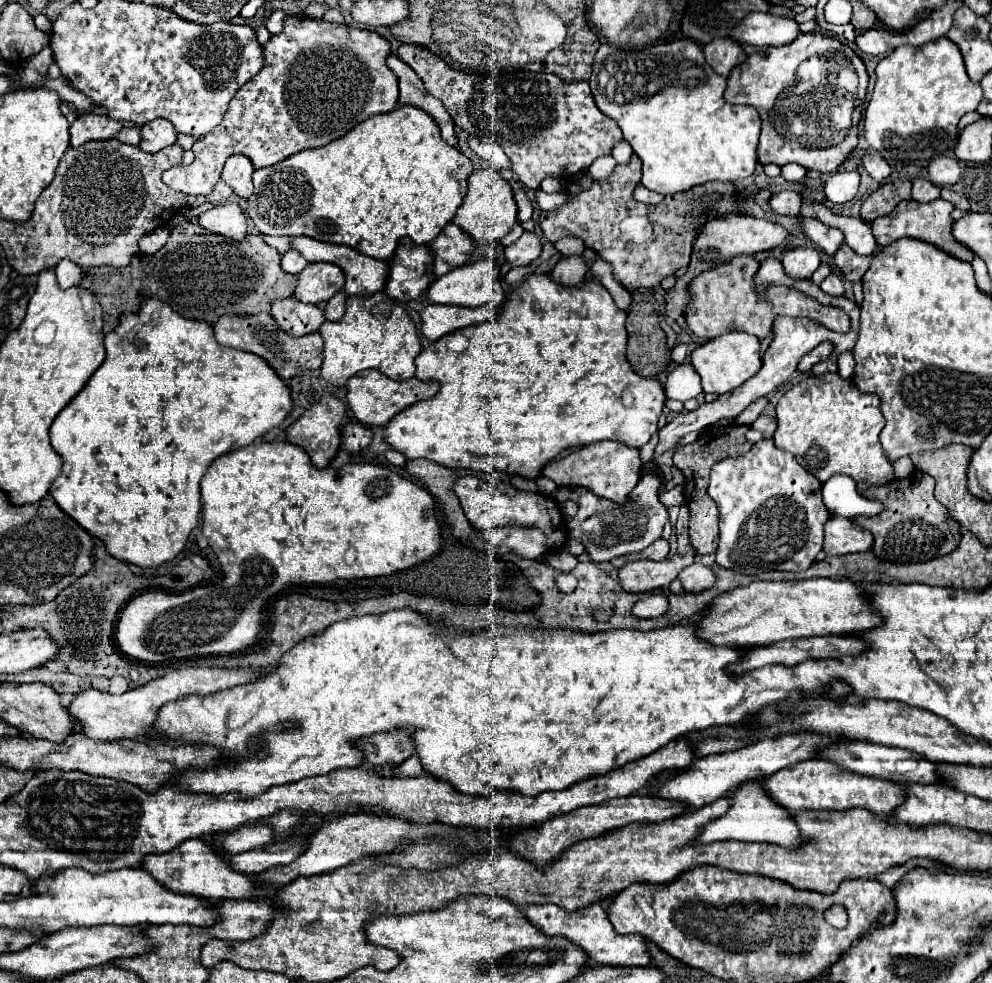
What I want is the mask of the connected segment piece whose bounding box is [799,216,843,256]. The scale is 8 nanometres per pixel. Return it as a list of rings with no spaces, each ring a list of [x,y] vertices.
[[[799,218],[799,226],[801,230],[829,256],[835,254],[835,250],[843,244],[843,234],[837,228],[829,228],[823,222],[819,222],[817,218]]]

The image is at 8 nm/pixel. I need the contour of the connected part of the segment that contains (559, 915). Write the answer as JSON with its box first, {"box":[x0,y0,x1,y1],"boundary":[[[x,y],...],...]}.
{"box":[525,902,651,966],"boundary":[[[595,902],[579,910],[563,910],[561,906],[555,904],[545,904],[545,906],[529,906],[525,910],[529,922],[537,926],[543,934],[547,936],[563,936],[575,946],[581,946],[587,954],[589,960],[595,964],[603,966],[647,966],[651,964],[647,946],[643,936],[639,934],[617,934],[609,922],[609,914],[603,908],[603,904]]]}

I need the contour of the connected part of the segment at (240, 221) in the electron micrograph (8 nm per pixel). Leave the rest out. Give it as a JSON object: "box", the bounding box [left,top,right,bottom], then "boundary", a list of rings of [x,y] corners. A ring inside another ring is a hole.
{"box":[199,204,247,240],"boundary":[[[223,204],[207,210],[199,216],[199,224],[213,234],[221,234],[233,240],[247,238],[247,220],[237,204]]]}

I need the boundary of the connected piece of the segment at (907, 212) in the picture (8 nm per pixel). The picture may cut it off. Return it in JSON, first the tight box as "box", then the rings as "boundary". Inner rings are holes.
{"box":[871,198,975,262],"boundary":[[[943,198],[933,200],[933,202],[929,202],[929,204],[921,204],[921,202],[915,202],[915,200],[899,202],[897,208],[895,208],[891,214],[881,216],[881,218],[877,218],[877,220],[871,224],[873,236],[875,236],[875,240],[877,240],[879,246],[887,246],[889,242],[899,240],[899,238],[903,238],[903,236],[919,238],[919,240],[925,240],[925,242],[935,244],[937,248],[941,248],[941,250],[953,254],[953,256],[959,258],[959,260],[971,262],[971,260],[975,258],[975,254],[973,254],[967,246],[963,246],[961,242],[957,242],[957,240],[953,238],[953,234],[951,234],[951,232],[953,232],[953,224],[955,224],[955,220],[951,218],[951,212],[953,212],[953,210],[955,210],[955,206],[953,206],[951,202],[947,202],[947,200],[943,200]]]}

